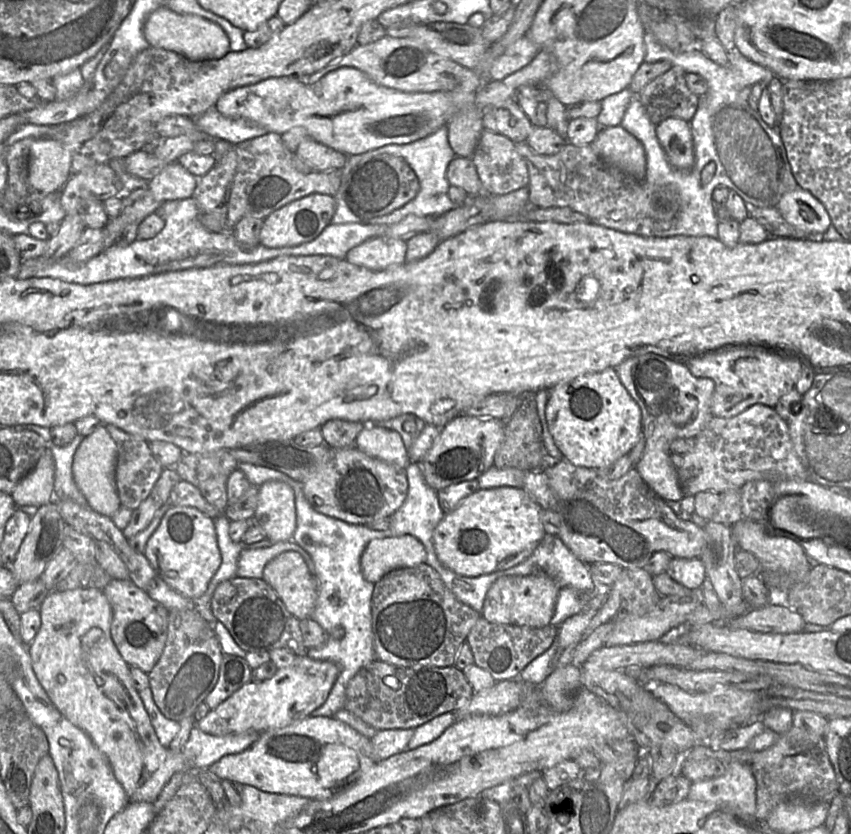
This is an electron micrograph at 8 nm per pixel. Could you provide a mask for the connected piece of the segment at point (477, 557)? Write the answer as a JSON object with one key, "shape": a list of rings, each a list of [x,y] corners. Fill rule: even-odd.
{"shape":[[[500,486],[479,489],[446,513],[433,531],[433,545],[439,561],[463,576],[480,576],[516,566],[529,557],[546,532],[541,521],[542,508],[522,488]]]}

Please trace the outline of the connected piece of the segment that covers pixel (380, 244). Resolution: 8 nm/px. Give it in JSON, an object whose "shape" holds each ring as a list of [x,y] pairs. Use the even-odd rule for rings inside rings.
{"shape":[[[385,236],[373,237],[352,248],[346,260],[372,271],[382,271],[405,262],[407,241]]]}

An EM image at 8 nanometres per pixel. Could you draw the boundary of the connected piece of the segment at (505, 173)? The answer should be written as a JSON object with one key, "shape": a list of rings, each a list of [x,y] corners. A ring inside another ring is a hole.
{"shape":[[[484,128],[472,155],[477,174],[489,194],[505,195],[527,187],[528,167],[507,137]]]}

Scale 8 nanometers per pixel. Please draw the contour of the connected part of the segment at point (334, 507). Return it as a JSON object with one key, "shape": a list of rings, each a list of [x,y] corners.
{"shape":[[[354,445],[337,448],[328,462],[303,482],[303,492],[309,504],[319,513],[351,524],[368,524],[374,519],[391,516],[403,504],[408,493],[406,469],[368,456]]]}

